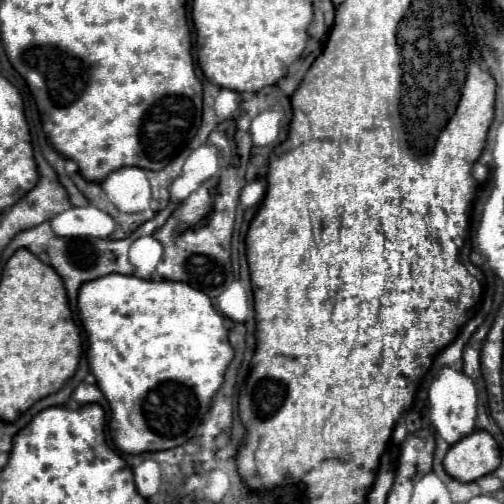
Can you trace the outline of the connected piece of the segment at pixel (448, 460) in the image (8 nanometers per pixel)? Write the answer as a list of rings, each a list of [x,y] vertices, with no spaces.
[[[474,430],[458,440],[444,458],[444,470],[458,482],[476,482],[478,478],[492,474],[498,466],[498,444],[484,430]]]

